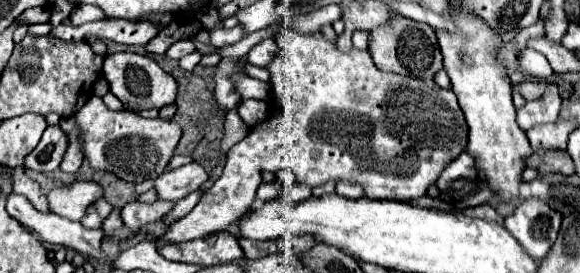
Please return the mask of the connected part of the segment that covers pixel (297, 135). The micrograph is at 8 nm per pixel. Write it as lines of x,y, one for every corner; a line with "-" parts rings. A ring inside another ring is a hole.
285,31
281,35
277,35
277,41
281,45
281,51
279,55
271,61
271,65
267,65
267,69
271,71
271,77
273,77
273,89
275,89
275,99
277,103
281,105
281,113
275,117
275,123
259,123
255,125
249,135
239,141
237,145
233,145
227,153
227,165
223,169
223,175
213,183
213,185
207,185
207,189
203,191
199,203
193,207
193,211
189,215
185,215
183,219
179,219
177,223
173,223
169,227
169,231
165,235
161,235
159,241
163,241
163,245
167,243
185,243
185,241
193,241
193,239
201,239
201,237
207,237
207,235
213,235
215,231
223,231
223,229
229,229
231,223
235,223
235,215
239,211
245,211
247,207
251,207
251,203
255,201
255,193
257,193
257,187
261,185
261,171
279,171
281,169
291,169
295,175
297,175
297,181
303,181
303,183
309,183
311,187
317,187
329,179
333,181
339,181
339,179
347,179
347,181
357,181
365,187
367,191
367,197
371,199
409,199
409,197
423,197
427,187
433,185
439,177
439,173
447,167
447,163
451,163
455,157
459,157
465,149
467,149
467,123
465,123
465,117
463,117
463,111
457,103
457,97
451,89
441,89
433,79
415,79
415,77
403,77
403,75
395,75
395,73
383,73
375,67
375,63
371,61
371,55
367,51
357,51
357,49
351,49
349,53
341,53
335,43
327,41
321,33
315,33
315,35
301,35
297,31

